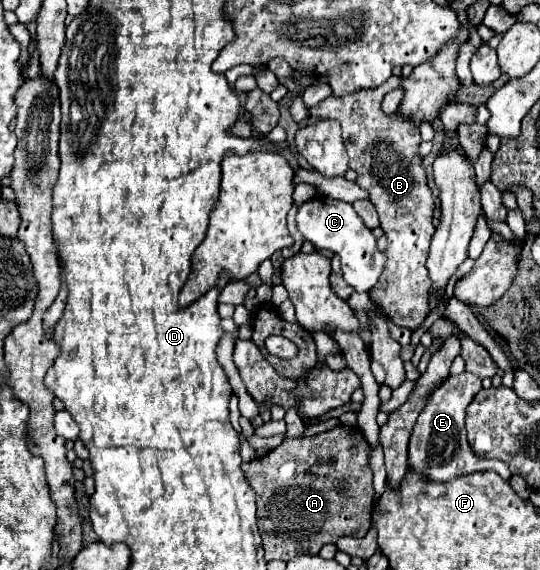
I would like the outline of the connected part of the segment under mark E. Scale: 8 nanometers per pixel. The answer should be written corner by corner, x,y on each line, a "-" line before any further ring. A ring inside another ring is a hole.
463,373
463,375
451,375
439,389
433,391
427,407
421,411
411,441
409,441
409,467
429,479
435,481
447,481
453,477
461,477
467,473
477,471
497,471
505,481
511,477
511,471
507,463
499,459
481,459
473,453
473,449
467,443
467,431
465,431
465,409
473,401
473,397
481,391
481,377
-
453,445
451,451
447,447

